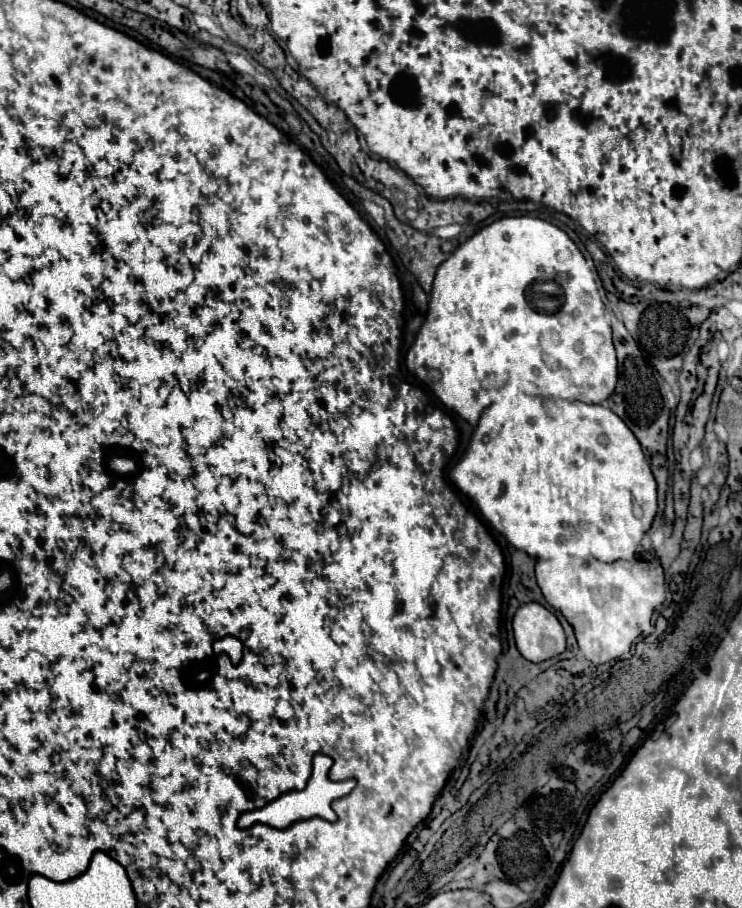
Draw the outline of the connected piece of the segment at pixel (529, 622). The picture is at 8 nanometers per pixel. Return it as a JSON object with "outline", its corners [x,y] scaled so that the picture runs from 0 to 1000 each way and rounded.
{"outline":[[[724,663],[702,665],[691,678],[697,716],[716,729],[732,729],[761,716],[761,698],[745,674]]]}

